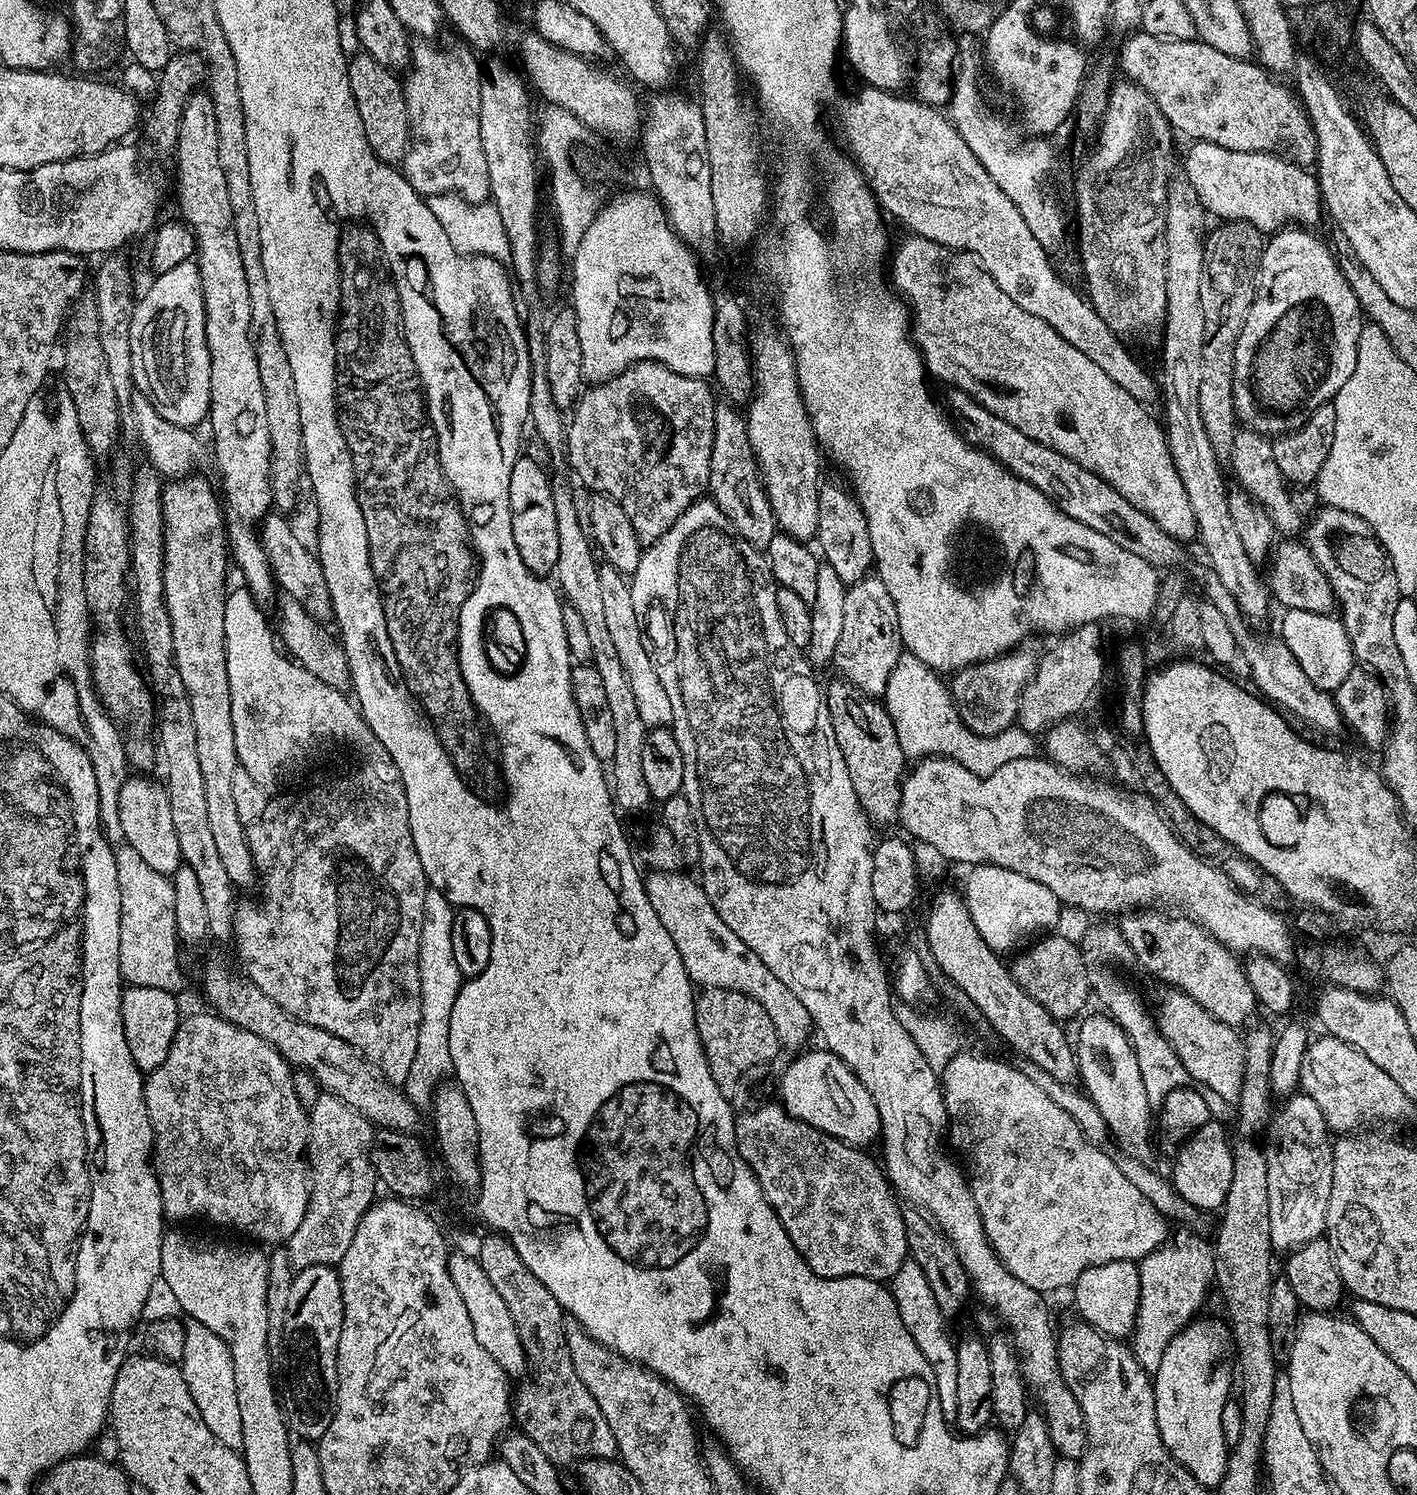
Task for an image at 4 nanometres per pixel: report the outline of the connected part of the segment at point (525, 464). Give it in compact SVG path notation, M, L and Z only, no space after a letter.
M517 456L514 470L510 470L510 530L514 530L514 546L518 546L522 562L537 574L555 573L558 562L558 525L552 483L547 470L534 457Z

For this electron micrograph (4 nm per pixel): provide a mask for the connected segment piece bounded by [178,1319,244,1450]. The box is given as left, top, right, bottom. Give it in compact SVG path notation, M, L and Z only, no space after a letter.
M189 1319L184 1324L184 1329L186 1346L182 1349L178 1367L186 1378L190 1398L194 1398L194 1406L198 1406L202 1422L210 1426L210 1434L214 1434L218 1442L237 1450L243 1449L242 1414L238 1410L238 1394L234 1390L234 1362L228 1344L222 1342L222 1338L214 1334L214 1330L206 1330L206 1326L196 1320Z

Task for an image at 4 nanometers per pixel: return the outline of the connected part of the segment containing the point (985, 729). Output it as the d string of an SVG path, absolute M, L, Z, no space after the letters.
M1017 646L1002 656L995 656L993 660L985 660L982 664L971 664L969 668L961 668L955 673L950 680L950 691L965 726L979 736L996 736L1002 730L1013 727L1020 714L1020 696L1024 693L1024 687L1032 680L1037 663L1037 653L1032 653L1028 646Z

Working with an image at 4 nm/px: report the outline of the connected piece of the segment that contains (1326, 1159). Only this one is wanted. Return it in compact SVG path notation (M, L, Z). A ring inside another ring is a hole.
M1303 1092L1295 1093L1290 1096L1283 1104L1285 1104L1281 1109L1280 1107L1273 1113L1272 1119L1269 1121L1269 1125L1266 1129L1266 1137L1264 1140L1265 1156L1267 1158L1267 1198L1269 1199L1269 1209L1270 1209L1270 1238L1271 1244L1275 1251L1288 1252L1296 1247L1304 1245L1308 1241L1319 1239L1327 1229L1327 1220L1329 1212L1329 1202L1330 1202L1330 1191L1333 1185L1333 1154L1332 1145L1330 1137L1330 1129L1328 1124L1325 1122L1324 1117L1322 1117L1322 1112L1318 1108L1318 1104L1314 1102L1312 1098Z

